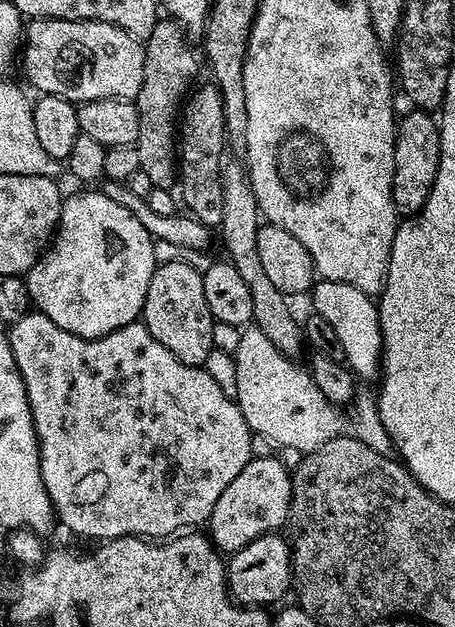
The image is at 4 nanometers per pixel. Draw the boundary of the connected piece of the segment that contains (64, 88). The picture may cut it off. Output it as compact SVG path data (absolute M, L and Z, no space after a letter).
M33 18L27 23L22 35L22 62L23 58L24 78L36 89L36 92L62 96L77 104L107 98L132 100L142 88L144 48L141 39L109 22Z

